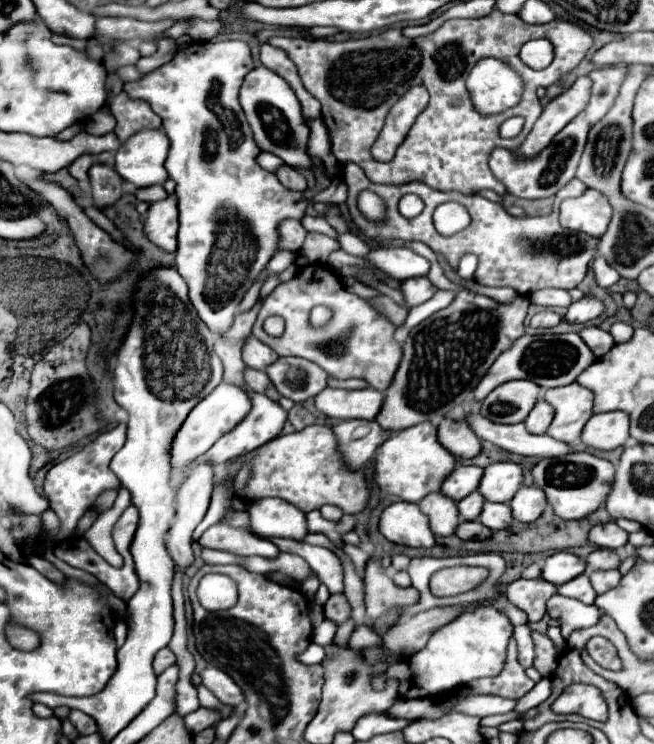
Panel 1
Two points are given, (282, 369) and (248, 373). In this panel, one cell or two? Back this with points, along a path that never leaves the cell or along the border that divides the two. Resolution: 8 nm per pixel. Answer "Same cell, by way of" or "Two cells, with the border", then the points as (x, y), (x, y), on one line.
Two cells, with the border (264, 370), (273, 386), (277, 389), (277, 392), (279, 392), (280, 397)

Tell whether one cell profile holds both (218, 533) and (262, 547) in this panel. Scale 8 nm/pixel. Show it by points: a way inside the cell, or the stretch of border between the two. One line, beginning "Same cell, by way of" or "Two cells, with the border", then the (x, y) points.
Same cell, by way of (240, 538)

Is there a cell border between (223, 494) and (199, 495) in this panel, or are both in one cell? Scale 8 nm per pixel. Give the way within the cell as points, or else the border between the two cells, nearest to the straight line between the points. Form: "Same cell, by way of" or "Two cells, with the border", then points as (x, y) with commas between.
Two cells, with the border (192, 540), (195, 528), (201, 523), (209, 509), (214, 487)

